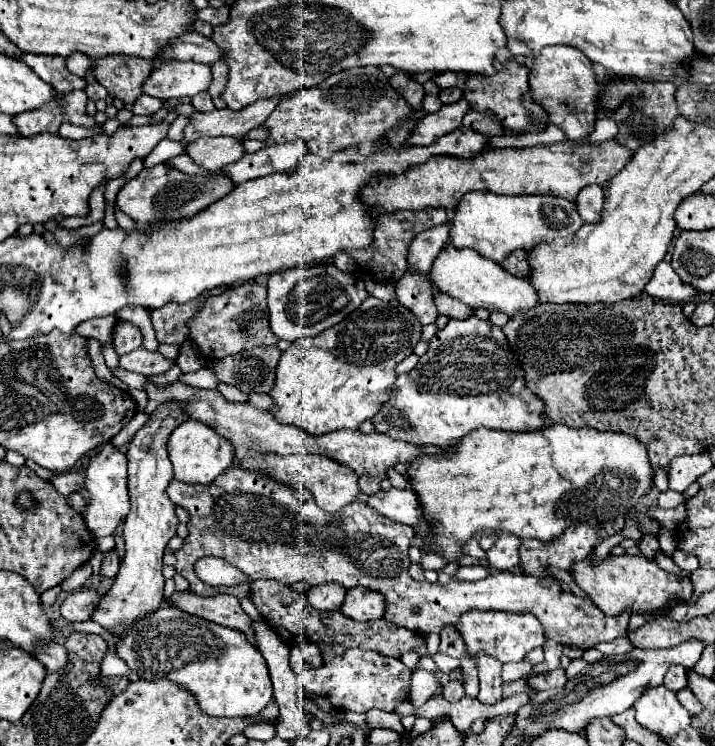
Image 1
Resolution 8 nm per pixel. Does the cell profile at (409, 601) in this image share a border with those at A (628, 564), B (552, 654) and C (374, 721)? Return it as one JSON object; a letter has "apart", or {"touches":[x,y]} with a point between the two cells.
{"A":{"touches":[604,612]},"B":{"touches":[555,641]},"C":"apart"}

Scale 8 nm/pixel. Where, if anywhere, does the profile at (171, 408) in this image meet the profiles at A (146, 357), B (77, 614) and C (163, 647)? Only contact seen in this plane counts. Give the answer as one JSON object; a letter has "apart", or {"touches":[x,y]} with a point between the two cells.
{"A":"apart","B":{"touches":[97,607]},"C":{"touches":[136,618]}}

